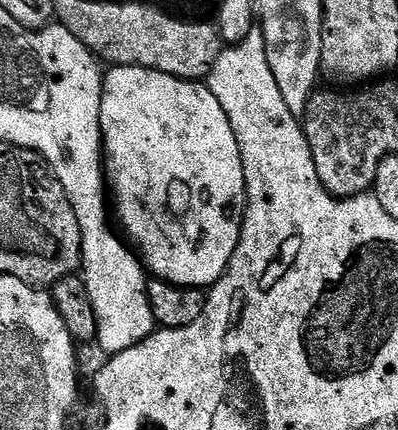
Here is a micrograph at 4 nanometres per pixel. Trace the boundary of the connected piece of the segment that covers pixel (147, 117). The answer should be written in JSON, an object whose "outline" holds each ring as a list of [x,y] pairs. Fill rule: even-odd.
{"outline":[[[116,65],[107,68],[102,78],[100,127],[102,128],[104,150],[104,176],[112,190],[113,198],[115,195],[118,201],[115,205],[113,202],[112,213],[113,216],[114,213],[118,216],[118,221],[122,224],[121,232],[136,246],[145,268],[157,280],[166,281],[170,285],[181,285],[184,289],[205,290],[217,283],[226,273],[228,263],[232,259],[240,239],[242,220],[246,214],[246,179],[244,163],[240,155],[240,147],[236,143],[236,135],[232,131],[232,123],[228,123],[228,115],[224,115],[224,107],[220,107],[220,99],[216,99],[216,95],[212,95],[209,84],[185,81],[155,69],[145,69],[135,65]]]}

